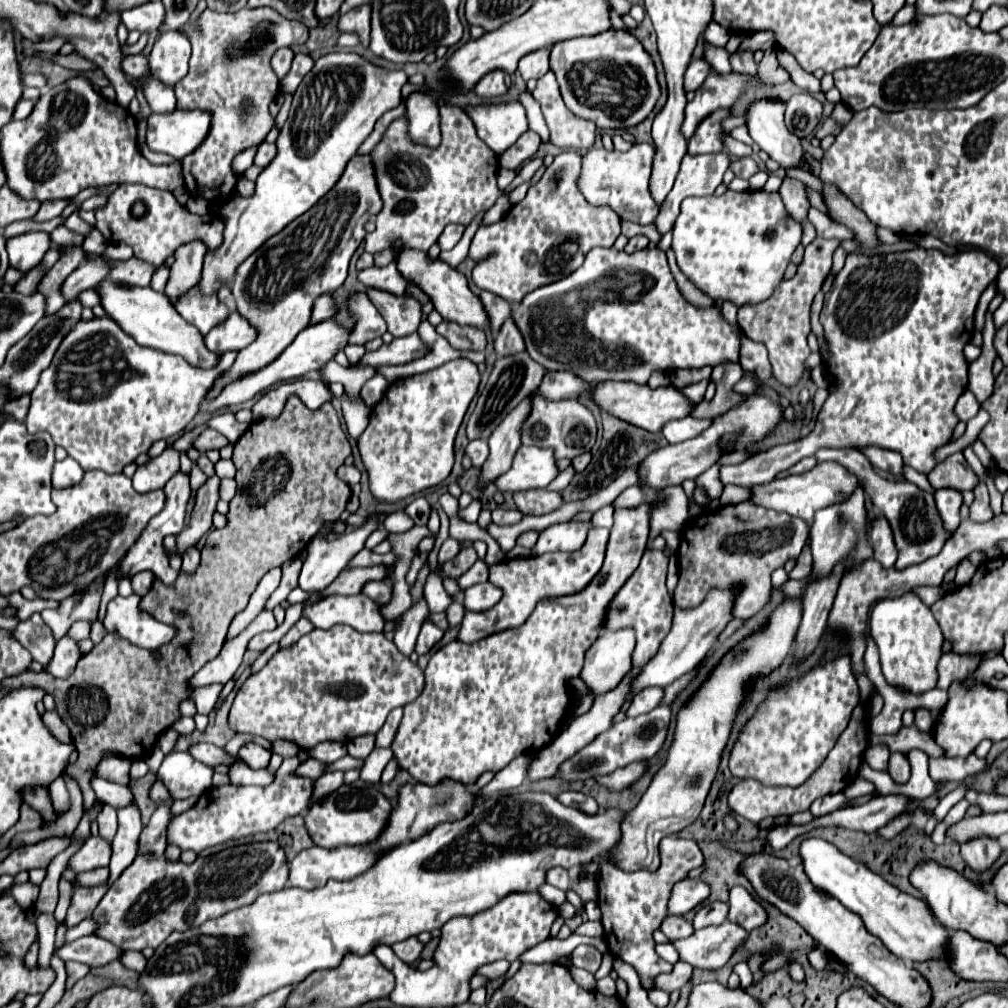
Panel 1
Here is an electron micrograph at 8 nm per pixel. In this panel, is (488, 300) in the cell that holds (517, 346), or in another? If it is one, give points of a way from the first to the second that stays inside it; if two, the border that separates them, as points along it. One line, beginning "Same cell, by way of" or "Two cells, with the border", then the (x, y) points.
Two cells, with the border (494, 337), (496, 337), (498, 331), (501, 329), (503, 322), (505, 322), (505, 320), (507, 320), (507, 318), (510, 317)

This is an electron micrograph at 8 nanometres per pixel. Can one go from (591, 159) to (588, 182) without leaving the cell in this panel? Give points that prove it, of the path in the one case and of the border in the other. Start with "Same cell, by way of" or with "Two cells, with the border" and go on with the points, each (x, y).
Same cell, by way of (591, 171)

